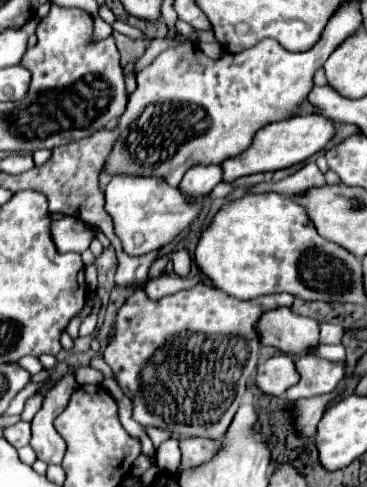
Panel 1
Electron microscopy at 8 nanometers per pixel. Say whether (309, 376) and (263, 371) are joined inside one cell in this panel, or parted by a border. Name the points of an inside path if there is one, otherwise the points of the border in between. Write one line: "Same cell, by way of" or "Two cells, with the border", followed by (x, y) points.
Two cells, with the border (284, 398), (285, 393), (291, 387), (294, 387), (296, 384), (298, 384), (298, 382), (300, 381), (300, 373), (296, 368), (295, 358)

